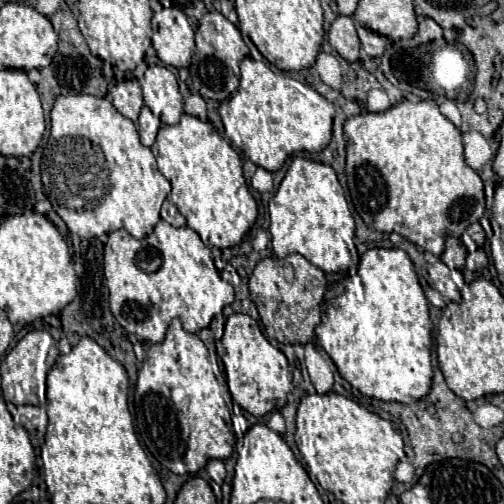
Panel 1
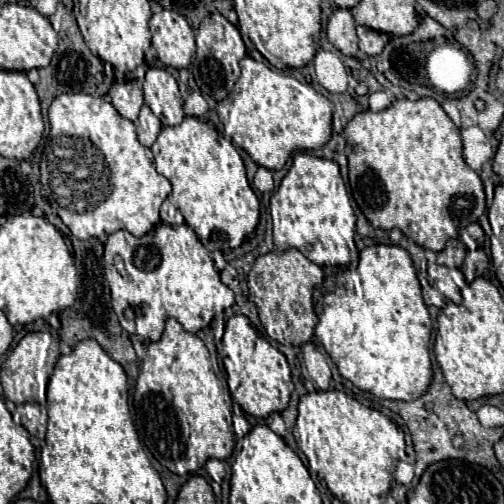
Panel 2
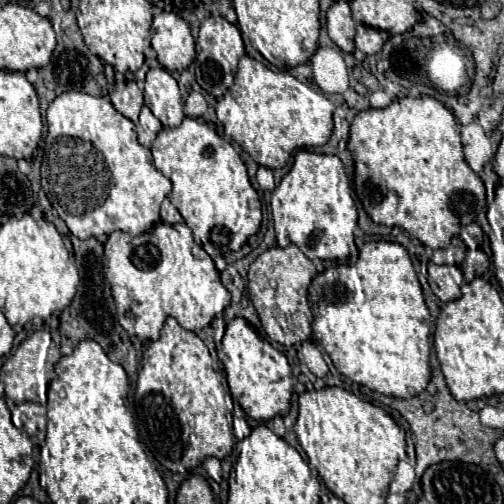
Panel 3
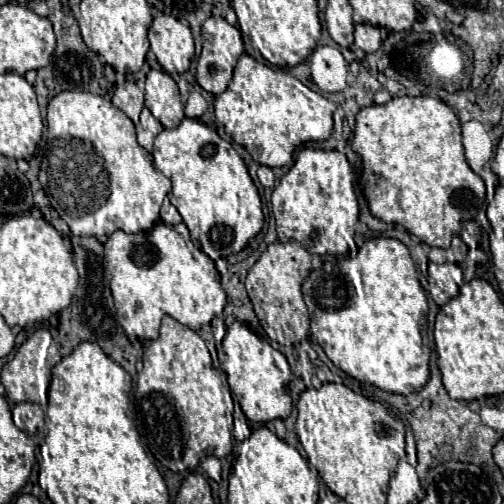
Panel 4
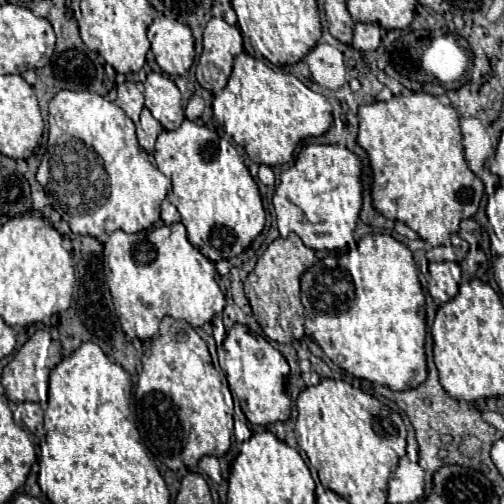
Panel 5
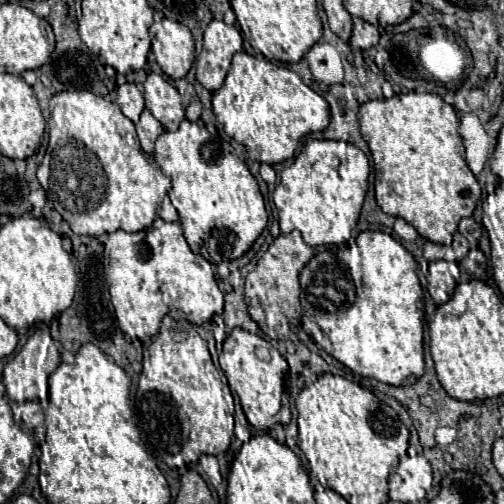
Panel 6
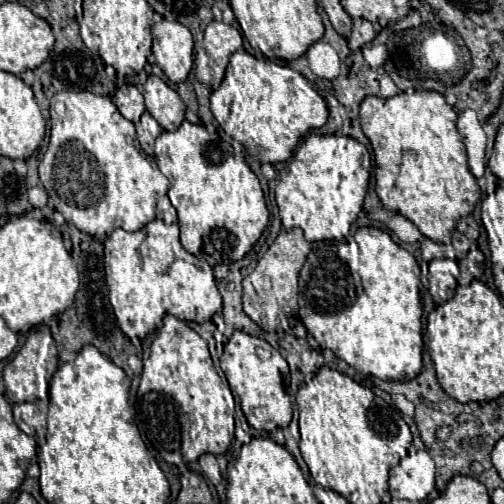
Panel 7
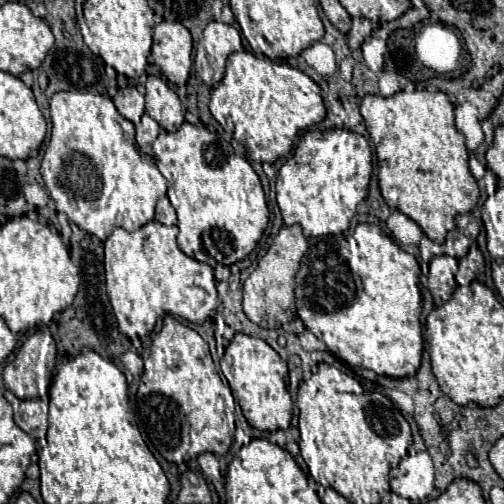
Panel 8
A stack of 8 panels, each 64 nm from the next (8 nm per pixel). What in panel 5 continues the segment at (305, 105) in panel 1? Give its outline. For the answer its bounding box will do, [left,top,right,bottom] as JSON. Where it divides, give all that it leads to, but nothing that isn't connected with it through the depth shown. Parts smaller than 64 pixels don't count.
[212,52,332,166]

